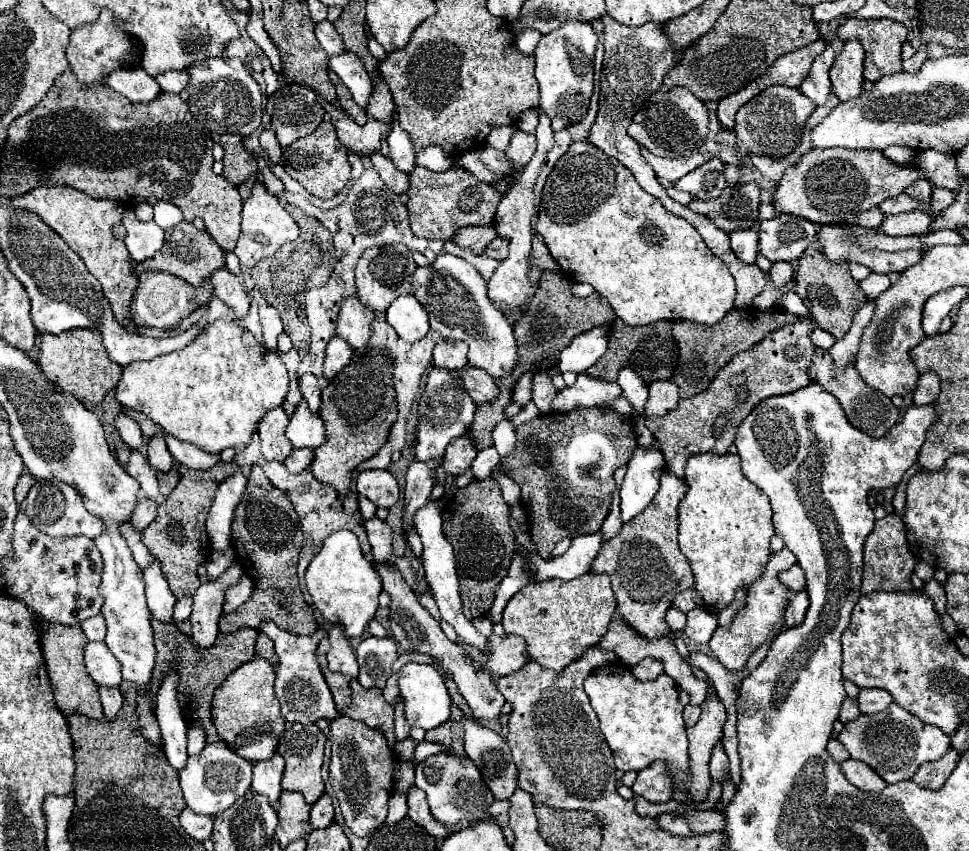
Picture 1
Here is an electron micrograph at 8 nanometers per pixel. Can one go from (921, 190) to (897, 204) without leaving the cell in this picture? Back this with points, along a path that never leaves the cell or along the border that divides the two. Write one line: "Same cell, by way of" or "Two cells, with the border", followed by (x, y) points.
Two cells, with the border (905, 192), (907, 193), (907, 195), (910, 195), (911, 197), (918, 199), (918, 202), (920, 202), (920, 210)

